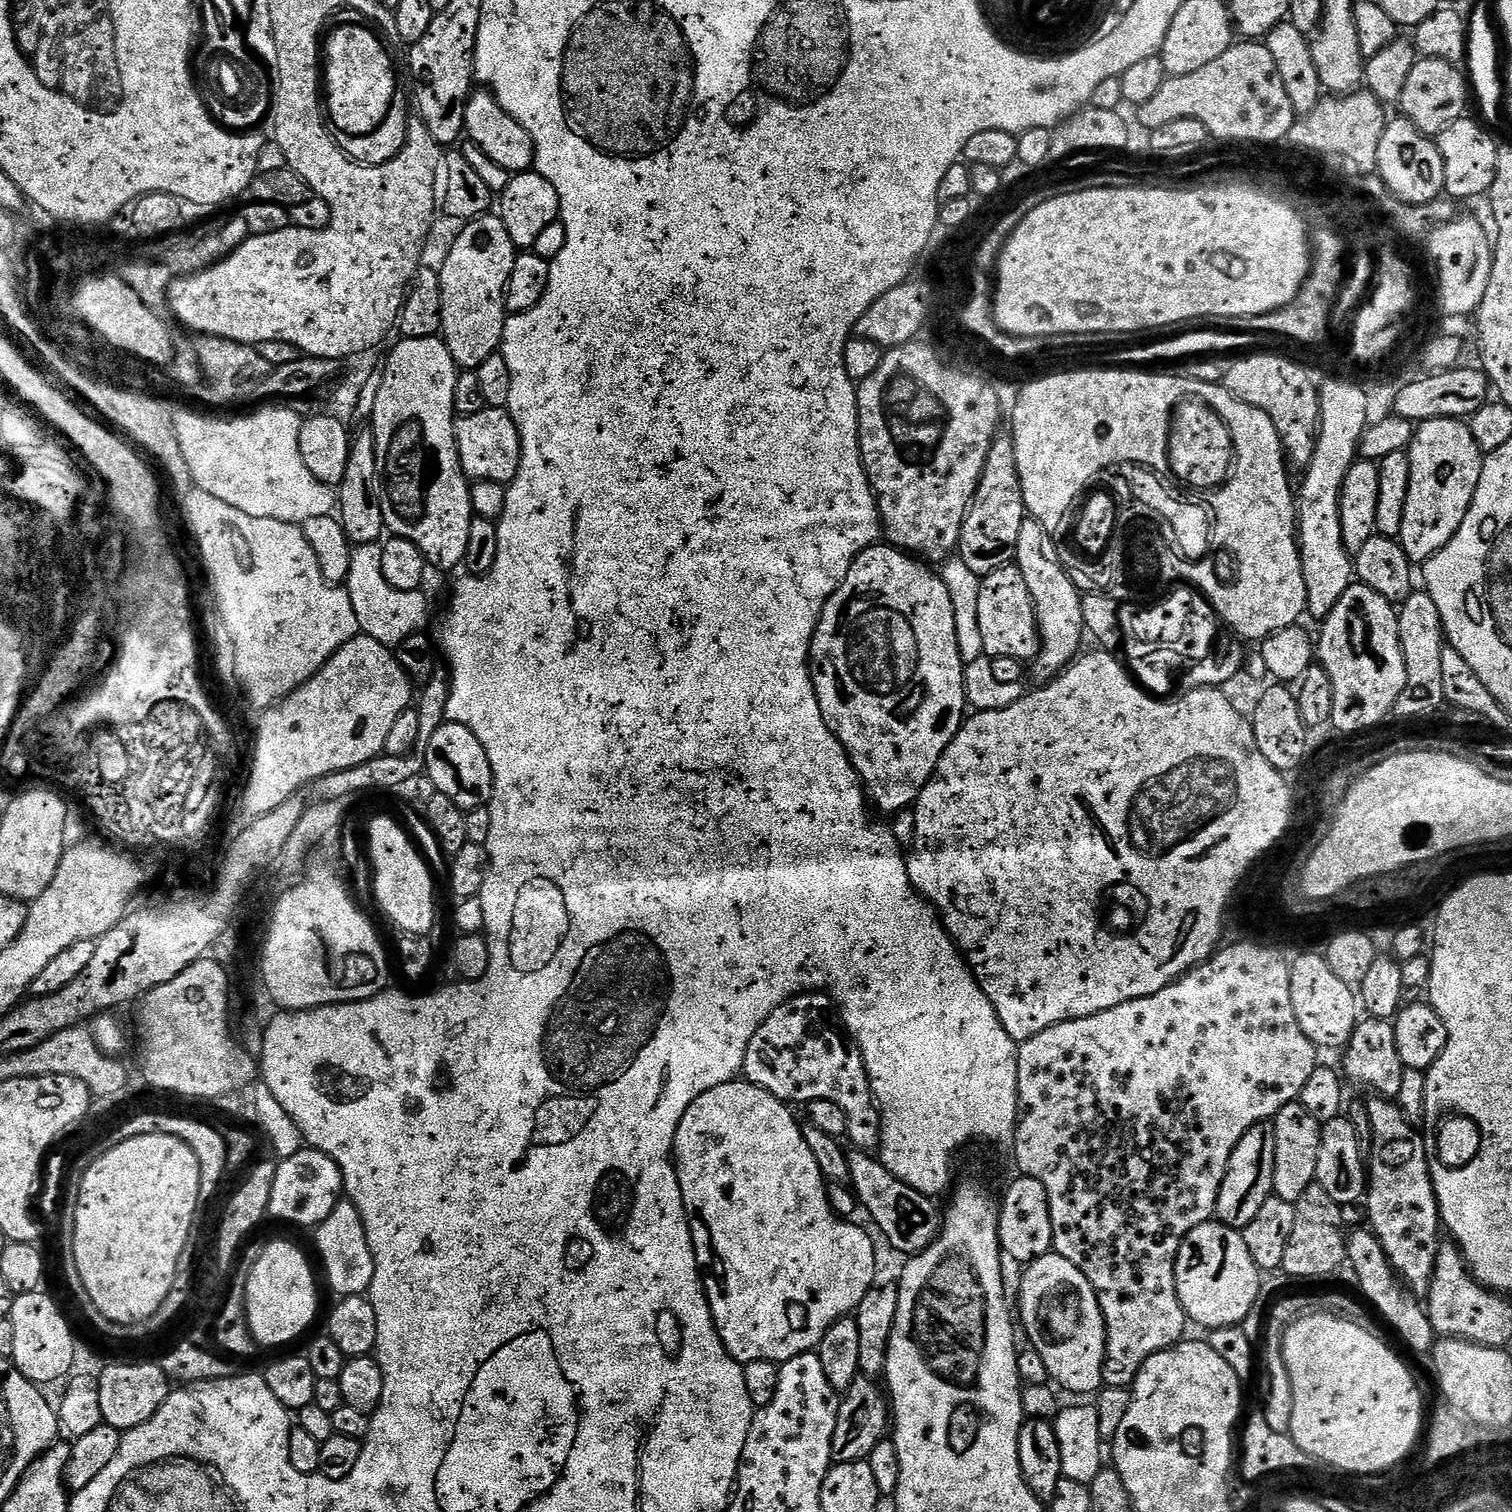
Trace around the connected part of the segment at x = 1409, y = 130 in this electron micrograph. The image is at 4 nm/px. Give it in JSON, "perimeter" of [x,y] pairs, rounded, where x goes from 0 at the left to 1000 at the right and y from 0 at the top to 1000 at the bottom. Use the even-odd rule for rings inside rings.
{"perimeter":[[[929,77],[916,83],[910,103],[911,114],[922,128],[931,135],[946,134],[952,132],[956,123],[956,108],[952,96],[942,90]]]}

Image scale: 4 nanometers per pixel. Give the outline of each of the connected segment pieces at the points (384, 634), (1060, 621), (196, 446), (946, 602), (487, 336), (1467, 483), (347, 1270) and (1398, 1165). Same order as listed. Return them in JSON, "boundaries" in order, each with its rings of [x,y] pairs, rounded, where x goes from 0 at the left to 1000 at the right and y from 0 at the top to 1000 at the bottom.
{"boundaries":[[[[251,359],[233,362],[231,380],[229,380],[228,388],[231,393],[239,419],[253,427],[263,429],[269,422],[280,417],[283,411],[284,401],[279,390],[261,392],[255,385],[253,379],[253,361]]],[[[678,343],[676,345],[676,353],[673,353],[671,373],[676,377],[676,382],[679,382],[679,388],[681,390],[681,396],[685,404],[685,414],[688,416],[688,432],[682,437],[681,444],[688,451],[695,451],[712,436],[715,431],[714,423],[718,423],[718,416],[716,409],[716,392],[708,385],[705,377],[700,370],[693,368],[694,355],[687,348],[687,345]]],[[[175,270],[157,278],[137,278],[130,272],[122,272],[116,278],[116,289],[126,308],[127,320],[132,325],[147,329],[147,332],[165,340],[165,343],[181,343],[184,345],[200,348],[205,343],[220,341],[224,328],[218,321],[210,319],[210,316],[202,311],[198,300],[199,280],[200,275],[193,270]]],[[[585,358],[577,360],[563,372],[562,380],[560,380],[557,388],[554,388],[554,390],[552,390],[552,393],[546,398],[537,423],[536,444],[541,467],[544,470],[544,475],[560,496],[562,504],[565,507],[566,511],[568,512],[573,522],[573,528],[578,532],[579,536],[580,534],[581,536],[588,537],[588,538],[603,535],[605,532],[606,528],[615,517],[623,499],[628,493],[628,491],[631,491],[634,483],[639,476],[638,438],[634,430],[634,419],[631,417],[631,400],[628,399],[628,390],[626,390],[624,380],[619,379],[618,381],[614,376],[616,375],[613,372],[609,372],[605,367],[595,364],[595,362],[589,362]]],[[[330,142],[317,143],[315,146],[310,146],[302,156],[294,175],[290,177],[291,191],[292,192],[292,213],[291,220],[294,228],[298,231],[302,244],[314,245],[321,239],[321,237],[329,235],[331,225],[333,222],[335,204],[333,203],[333,192],[337,184],[337,179],[340,179],[340,173],[343,165],[340,160],[337,160],[337,154],[331,146]]],[[[966,276],[941,278],[930,298],[933,306],[933,324],[925,356],[935,374],[939,374],[966,354],[967,345],[971,343],[975,324],[978,324],[981,305],[975,287]]],[[[226,792],[221,798],[221,800],[208,813],[209,825],[212,827],[212,833],[214,835],[214,841],[217,843],[217,849],[220,852],[223,852],[225,856],[241,856],[246,851],[246,846],[249,842],[246,827],[243,823],[244,813],[241,811],[241,806],[238,805],[238,802],[233,796],[232,793]]],[[[907,726],[904,728],[906,738],[906,745],[908,745],[908,761],[906,767],[903,770],[903,797],[905,796],[905,807],[906,809],[906,814],[911,819],[911,821],[914,824],[914,827],[917,827],[917,832],[919,835],[919,837],[923,841],[923,843],[926,845],[927,849],[937,858],[944,858],[947,846],[948,845],[948,840],[950,839],[950,832],[953,830],[952,825],[952,815],[954,817],[954,808],[952,806],[952,798],[950,794],[950,788],[947,784],[947,775],[944,772],[944,759],[942,752],[938,748],[937,744],[935,741],[930,739],[930,737],[926,733],[925,729],[921,726]]]]}

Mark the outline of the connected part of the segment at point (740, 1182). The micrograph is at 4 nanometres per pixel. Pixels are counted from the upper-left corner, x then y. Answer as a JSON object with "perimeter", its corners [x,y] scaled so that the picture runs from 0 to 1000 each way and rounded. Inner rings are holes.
{"perimeter":[[[487,713],[478,718],[472,718],[472,721],[467,721],[467,724],[462,726],[456,731],[456,734],[454,734],[447,751],[447,778],[450,782],[455,810],[460,825],[460,834],[464,839],[466,853],[468,855],[468,863],[477,888],[480,890],[481,895],[491,903],[502,899],[511,899],[517,903],[528,896],[538,894],[546,882],[546,880],[549,880],[549,877],[565,868],[570,858],[573,858],[577,854],[577,849],[579,847],[579,821],[574,818],[573,813],[568,812],[566,810],[561,810],[563,808],[554,804],[548,796],[544,795],[544,791],[542,794],[544,778],[541,771],[538,770],[538,763],[536,763],[536,758],[533,758],[532,751],[529,749],[529,743],[524,739],[523,735],[524,735],[524,733],[512,724],[495,717],[491,713]],[[491,765],[503,765],[505,770],[489,770],[487,767],[491,767]]]}

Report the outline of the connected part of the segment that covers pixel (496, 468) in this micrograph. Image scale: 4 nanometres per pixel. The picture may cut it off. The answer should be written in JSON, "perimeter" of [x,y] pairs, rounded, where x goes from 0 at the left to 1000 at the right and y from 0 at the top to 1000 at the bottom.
{"perimeter":[[[321,269],[317,272],[304,275],[302,277],[302,294],[304,301],[304,308],[310,318],[323,317],[335,321],[343,313],[345,303],[345,292],[341,281],[342,276],[338,275],[337,273],[336,270]]]}

